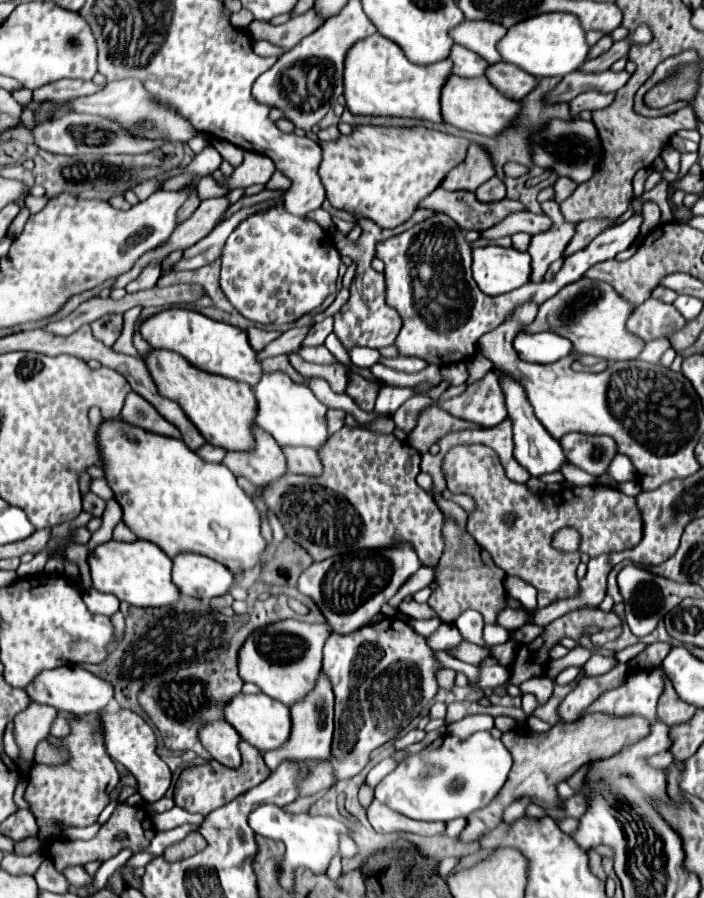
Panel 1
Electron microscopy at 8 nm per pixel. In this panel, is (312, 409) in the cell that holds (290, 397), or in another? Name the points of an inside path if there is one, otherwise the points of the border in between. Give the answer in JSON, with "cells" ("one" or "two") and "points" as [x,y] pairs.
{"cells":"one","points":[[300,410]]}

